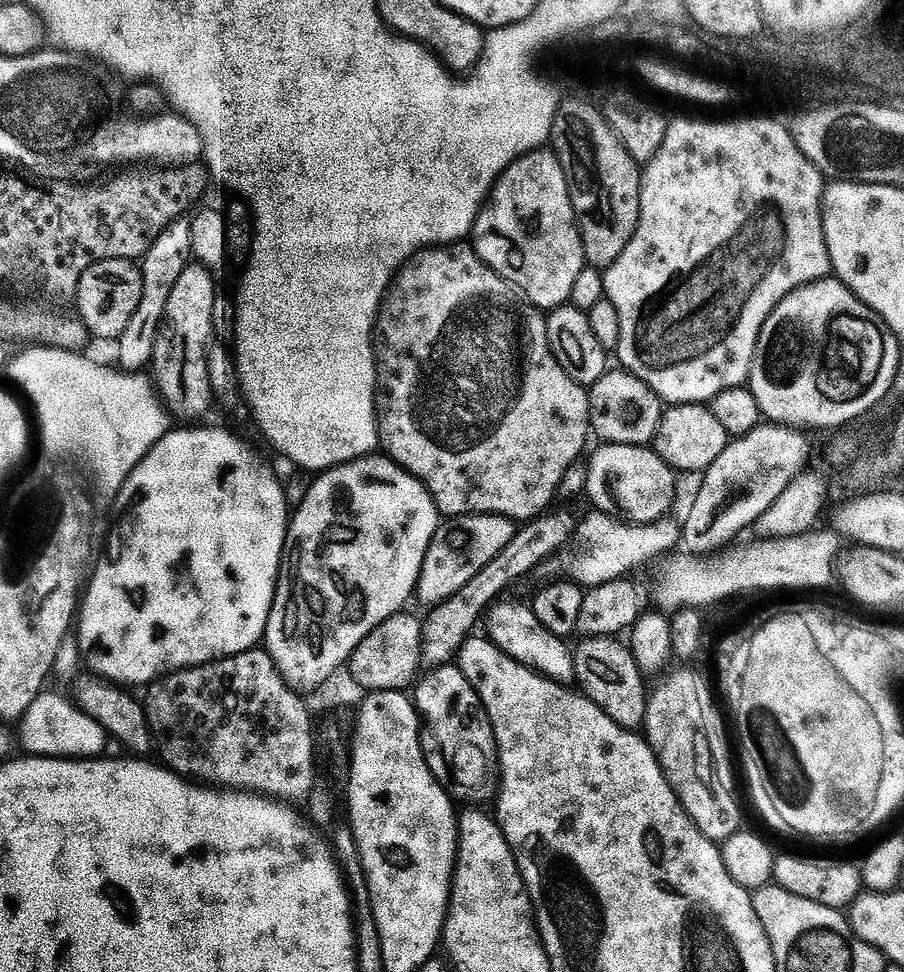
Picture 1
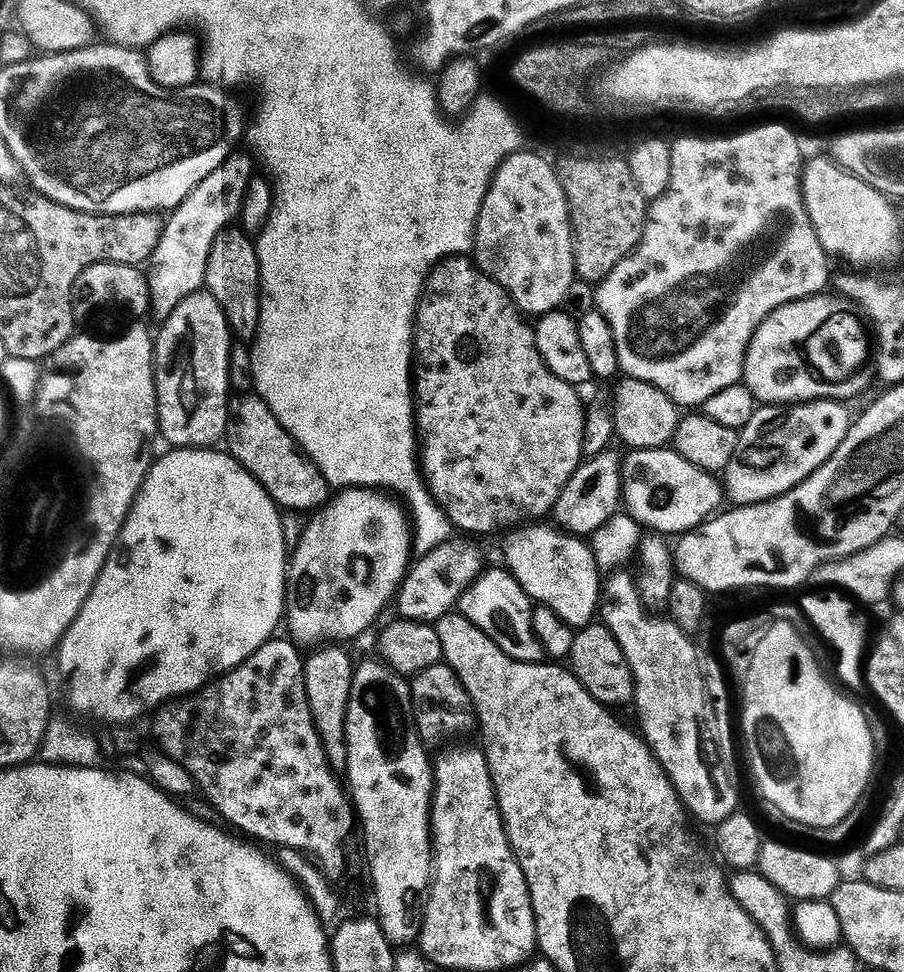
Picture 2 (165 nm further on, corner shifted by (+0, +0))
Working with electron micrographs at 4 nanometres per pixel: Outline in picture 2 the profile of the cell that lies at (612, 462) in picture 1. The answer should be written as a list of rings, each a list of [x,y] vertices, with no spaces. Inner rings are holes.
[[[671,447],[638,448],[627,454],[621,466],[622,504],[627,515],[645,529],[665,538],[679,538],[721,511],[720,503],[726,500],[723,483],[694,462],[686,462]]]

